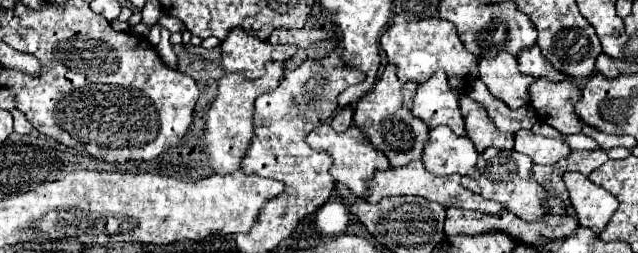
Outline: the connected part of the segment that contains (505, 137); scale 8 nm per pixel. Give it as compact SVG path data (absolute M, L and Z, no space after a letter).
M461 95L459 105L461 105L461 115L465 119L467 137L475 143L475 149L479 153L483 153L487 147L497 147L497 149L507 149L507 151L513 149L513 135L501 133L499 129L495 129L483 105L477 105L477 101L473 101L467 95Z

